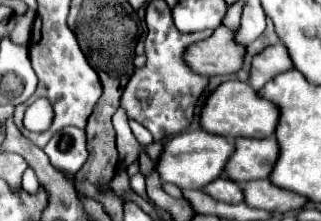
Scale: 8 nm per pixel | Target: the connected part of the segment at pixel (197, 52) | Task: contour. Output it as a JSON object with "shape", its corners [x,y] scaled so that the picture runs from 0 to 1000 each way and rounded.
{"shape":[[[682,122],[632,195],[607,195],[583,222],[583,285],[601,321],[639,339],[726,339],[751,312],[763,267],[763,213],[732,186],[738,131]]]}

